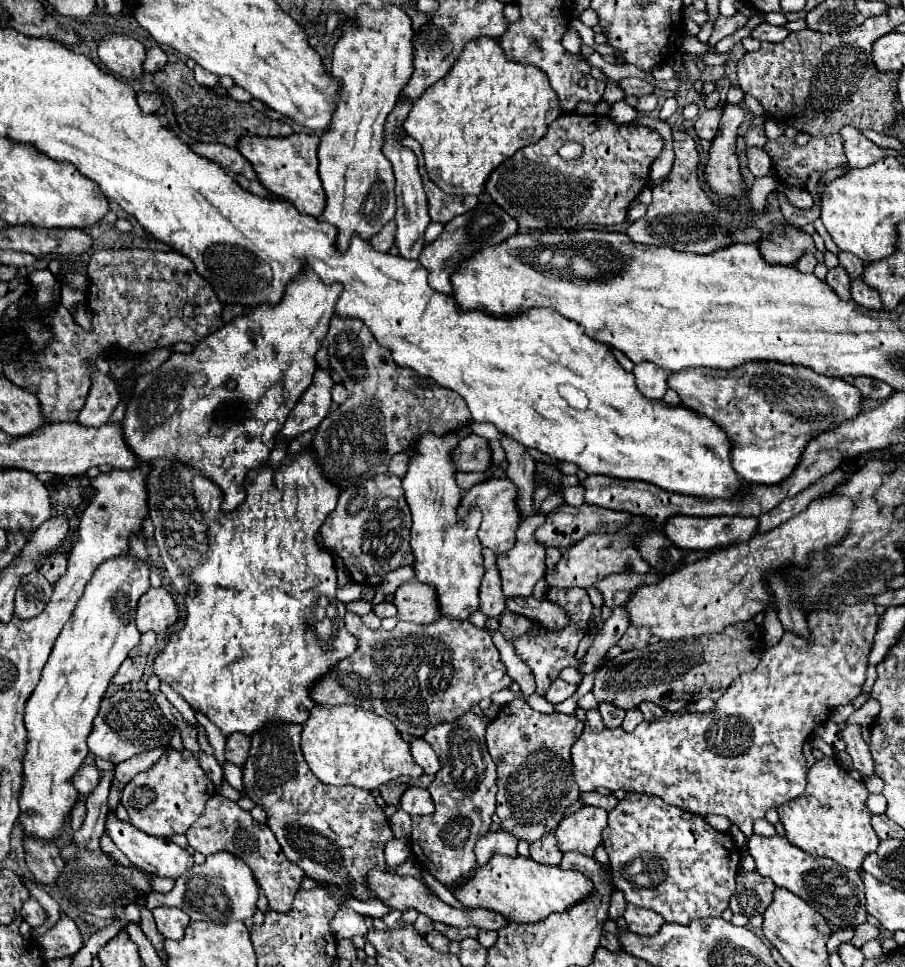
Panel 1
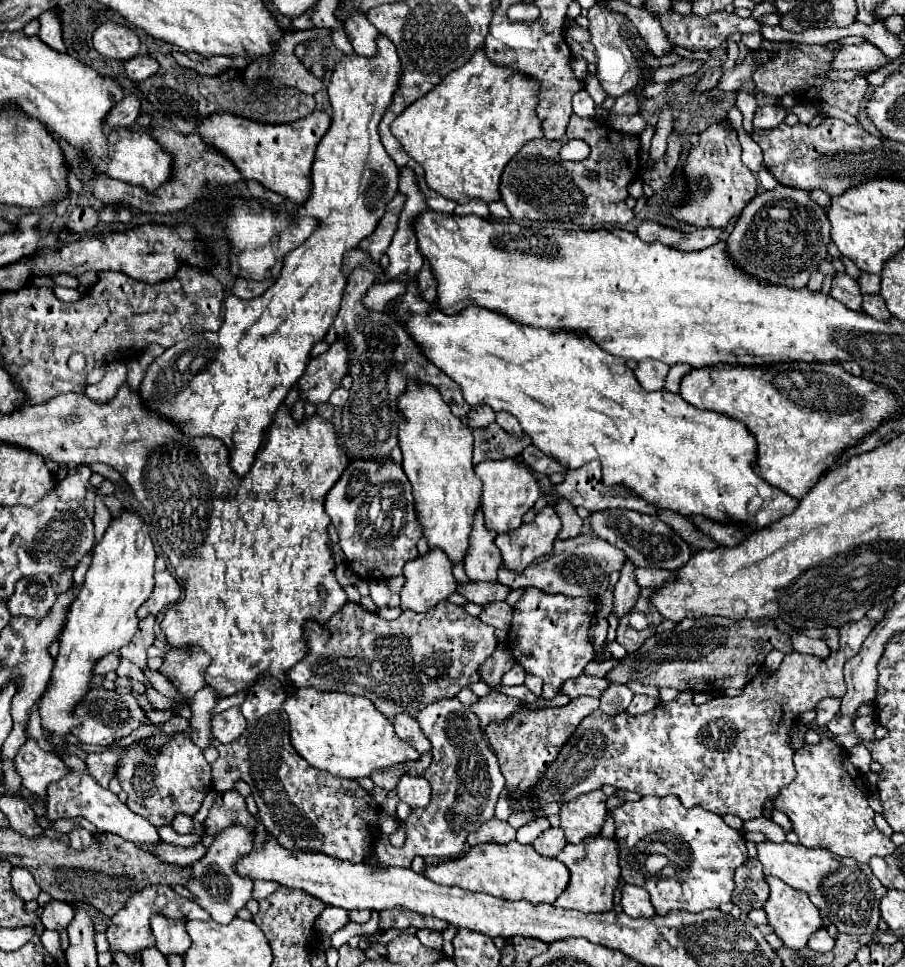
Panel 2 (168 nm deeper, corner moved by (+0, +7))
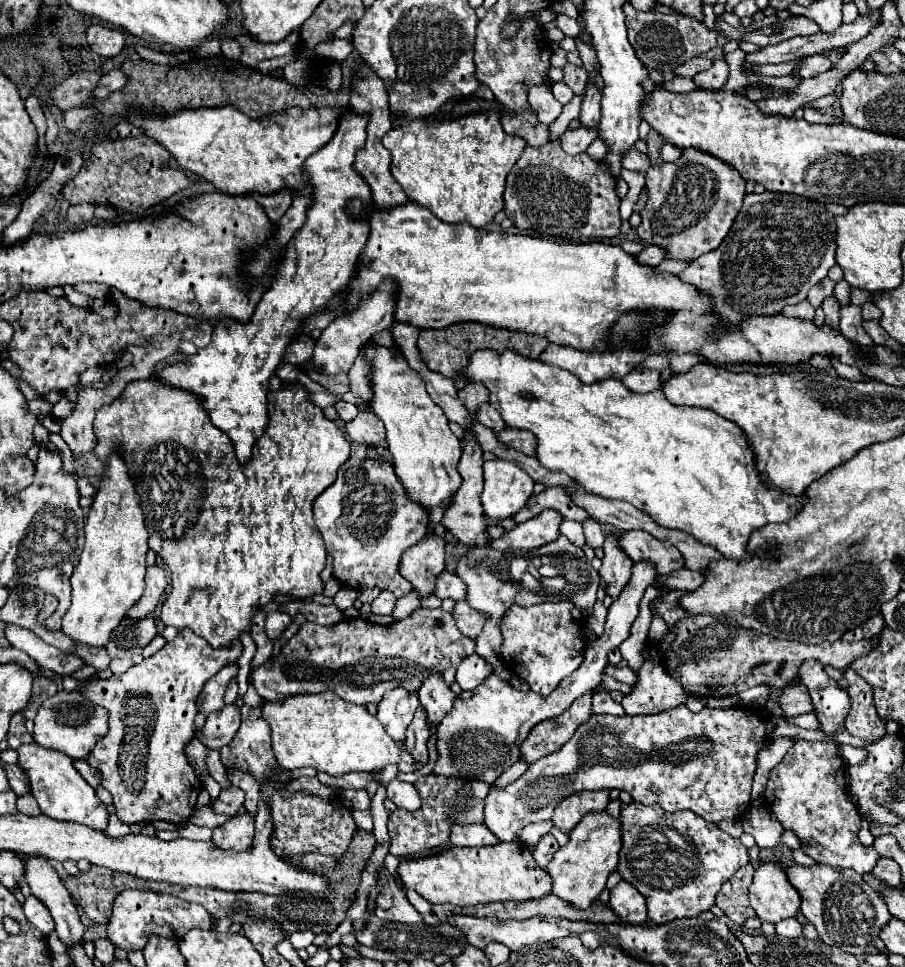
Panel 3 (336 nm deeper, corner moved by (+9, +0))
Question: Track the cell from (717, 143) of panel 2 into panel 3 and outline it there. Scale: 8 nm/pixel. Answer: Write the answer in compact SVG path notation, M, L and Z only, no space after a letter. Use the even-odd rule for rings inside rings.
M632 147L624 153L622 167L640 171L646 177L648 201L640 211L642 223L636 233L642 245L662 247L666 251L666 259L692 261L714 251L728 235L746 195L744 179L736 169L708 153L700 153L698 149L684 149L678 161L652 167L646 155Z

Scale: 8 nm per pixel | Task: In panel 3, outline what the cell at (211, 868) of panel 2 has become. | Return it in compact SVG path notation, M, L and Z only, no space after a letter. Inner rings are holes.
M248 811L244 815L234 815L222 827L216 827L212 837L212 841L220 849L232 849L232 851L250 849L252 839L254 839L254 817Z

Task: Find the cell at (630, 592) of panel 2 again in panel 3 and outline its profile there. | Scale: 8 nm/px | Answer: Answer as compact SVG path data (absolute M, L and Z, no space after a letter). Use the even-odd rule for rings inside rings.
M608 533L606 541L602 545L604 557L602 557L602 567L600 567L600 577L606 581L606 593L616 599L620 591L624 589L626 581L630 581L630 569L632 561L618 549L618 537Z

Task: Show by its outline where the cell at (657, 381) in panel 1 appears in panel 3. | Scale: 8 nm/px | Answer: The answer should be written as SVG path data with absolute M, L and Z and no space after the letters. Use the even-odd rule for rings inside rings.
M636 367L626 377L622 377L622 383L634 393L650 393L660 389L660 371Z

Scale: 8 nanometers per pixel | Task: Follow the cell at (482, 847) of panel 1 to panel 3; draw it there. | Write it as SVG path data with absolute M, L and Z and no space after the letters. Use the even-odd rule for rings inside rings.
M454 825L450 829L450 843L456 847L484 847L496 845L498 839L494 839L486 825Z

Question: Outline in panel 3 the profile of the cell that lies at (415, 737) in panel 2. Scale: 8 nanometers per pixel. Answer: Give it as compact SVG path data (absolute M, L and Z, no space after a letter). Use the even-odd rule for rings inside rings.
M402 687L392 689L390 693L386 693L386 697L382 697L382 701L378 703L378 721L384 725L386 733L398 743L402 745L406 739L406 727L412 721L412 715L418 707L418 695L410 693Z

